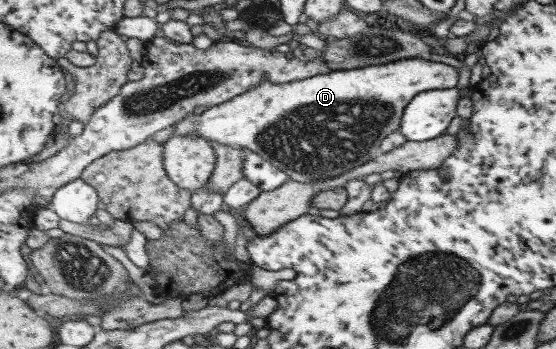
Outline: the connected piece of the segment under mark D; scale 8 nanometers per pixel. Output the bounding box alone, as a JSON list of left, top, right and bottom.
[176,57,458,183]

